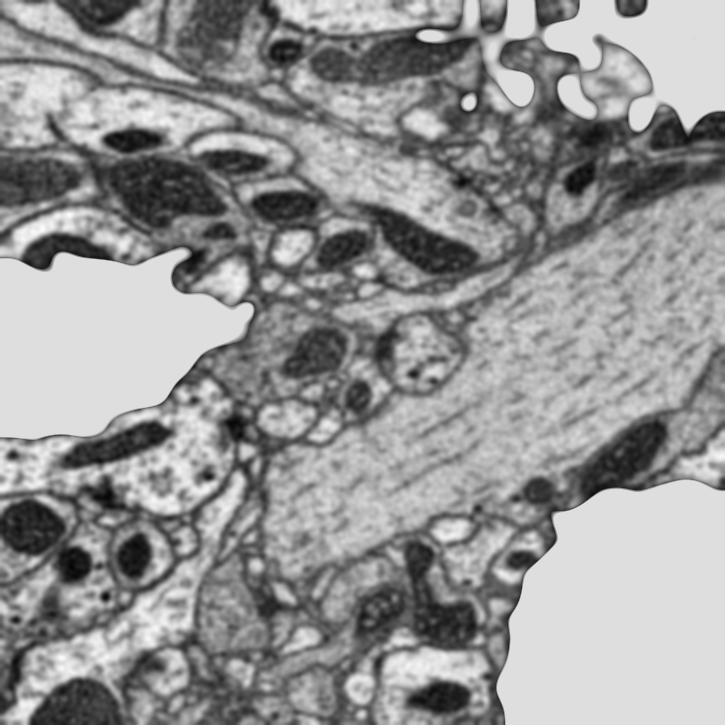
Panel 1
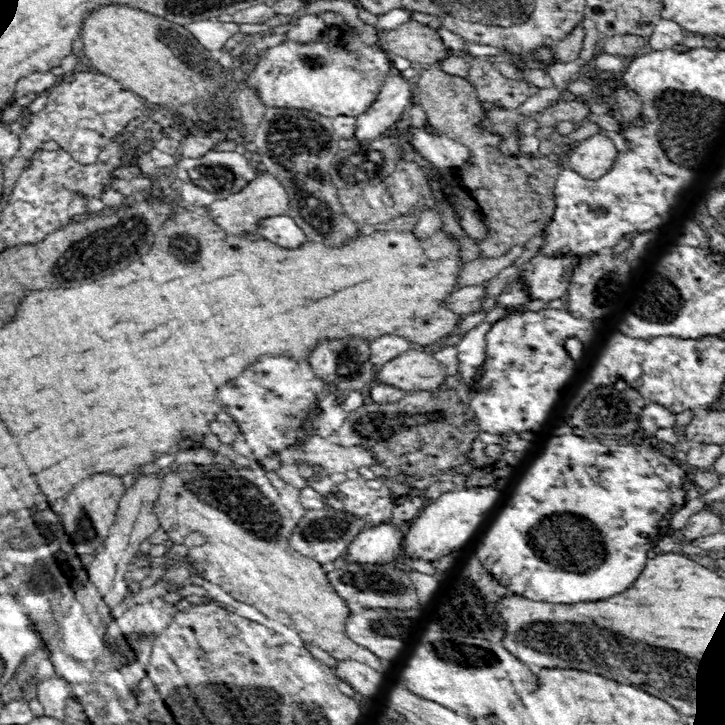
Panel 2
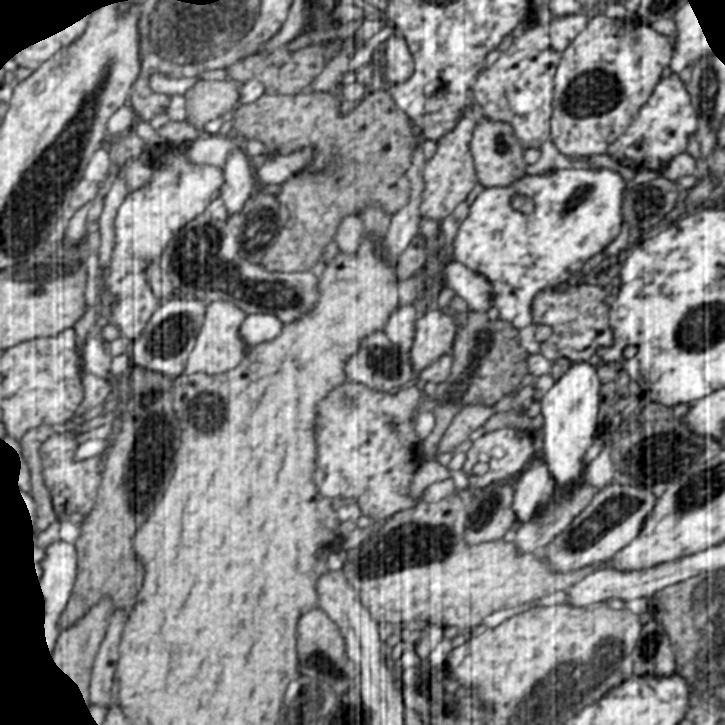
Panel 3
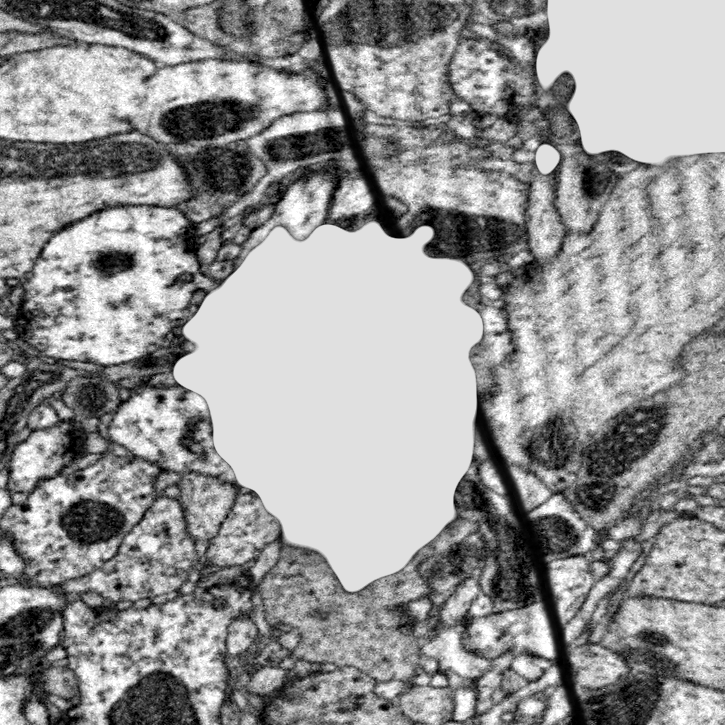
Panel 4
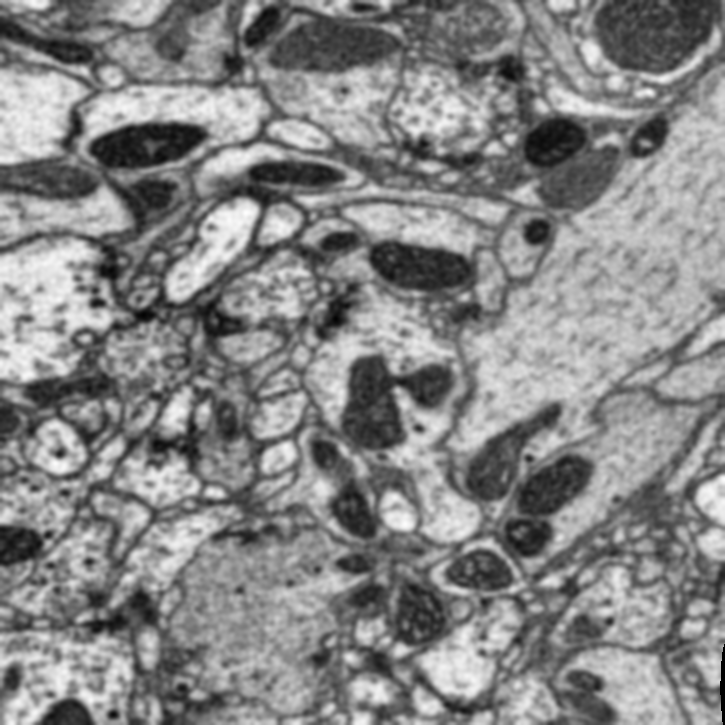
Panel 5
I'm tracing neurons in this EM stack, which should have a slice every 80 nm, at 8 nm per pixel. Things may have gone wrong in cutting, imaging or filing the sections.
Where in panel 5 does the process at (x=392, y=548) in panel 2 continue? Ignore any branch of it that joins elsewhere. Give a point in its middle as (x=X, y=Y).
(x=280, y=222)

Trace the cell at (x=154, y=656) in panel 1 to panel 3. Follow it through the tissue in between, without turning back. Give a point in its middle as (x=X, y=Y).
(x=399, y=60)

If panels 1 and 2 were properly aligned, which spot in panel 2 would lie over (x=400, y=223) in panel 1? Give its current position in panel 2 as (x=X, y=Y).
(x=270, y=539)

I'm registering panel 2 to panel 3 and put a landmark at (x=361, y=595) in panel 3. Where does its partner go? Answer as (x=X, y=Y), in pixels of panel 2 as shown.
(x=162, y=495)

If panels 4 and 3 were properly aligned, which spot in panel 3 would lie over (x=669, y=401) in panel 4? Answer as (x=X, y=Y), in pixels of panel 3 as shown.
(x=135, y=507)

